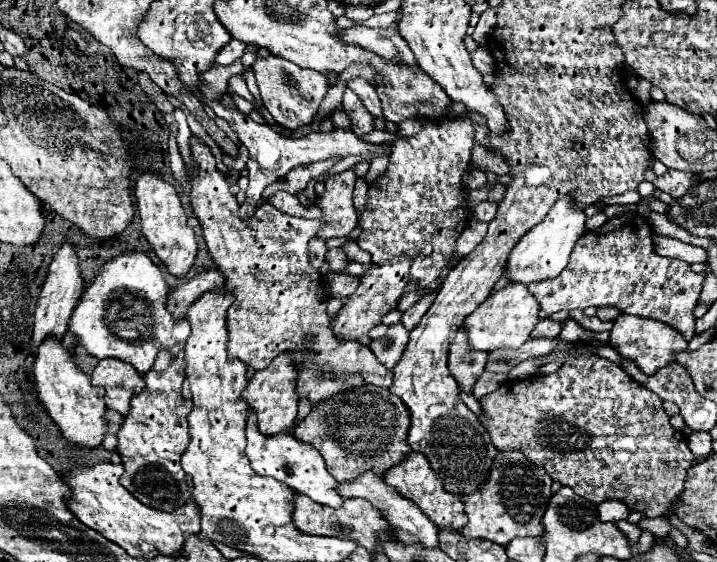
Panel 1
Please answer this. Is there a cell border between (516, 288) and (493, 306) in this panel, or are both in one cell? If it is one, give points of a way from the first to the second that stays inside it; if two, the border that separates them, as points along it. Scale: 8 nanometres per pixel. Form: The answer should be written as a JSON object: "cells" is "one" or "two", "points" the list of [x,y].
{"cells":"one","points":[[504,299]]}

